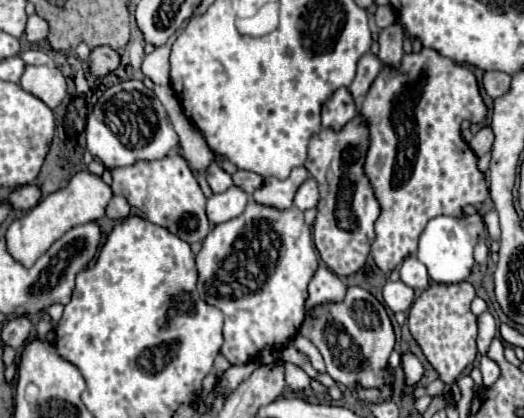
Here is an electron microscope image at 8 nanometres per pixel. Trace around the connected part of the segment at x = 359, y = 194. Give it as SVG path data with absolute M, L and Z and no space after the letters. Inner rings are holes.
M362 115L348 121L342 129L322 129L310 139L308 159L304 167L312 173L320 189L320 203L314 221L314 245L328 265L340 277L354 275L364 269L370 245L374 241L374 221L382 211L374 197L374 187L366 177L366 149L370 147L370 129Z

